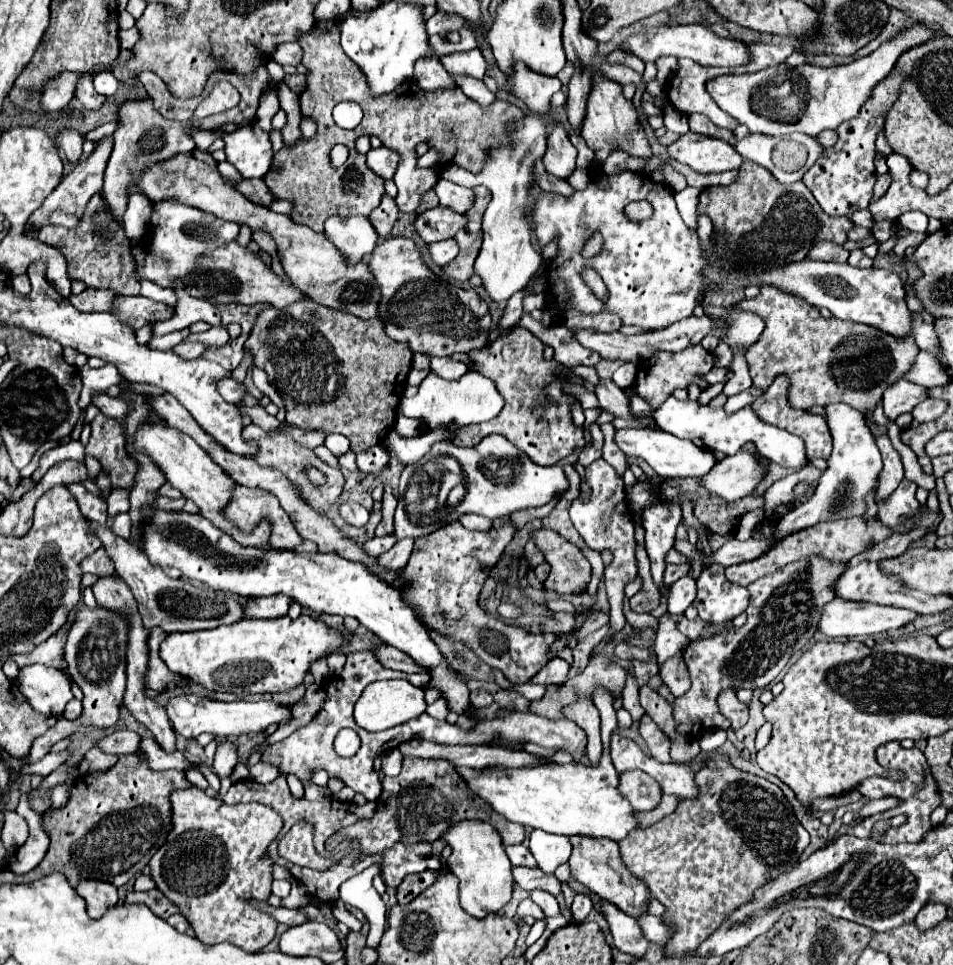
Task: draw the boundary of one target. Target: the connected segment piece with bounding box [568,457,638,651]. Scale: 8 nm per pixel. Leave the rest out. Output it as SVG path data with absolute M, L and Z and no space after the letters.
M604 457L592 461L586 467L584 473L584 481L590 487L590 495L584 501L582 495L578 495L572 505L570 505L570 519L574 523L574 527L578 529L578 533L582 535L582 539L586 541L588 547L602 551L602 549L610 549L614 553L614 561L610 563L610 567L604 571L604 585L608 591L608 601L610 601L610 635L594 649L600 651L602 645L606 641L612 639L612 635L616 635L624 625L624 613L622 613L622 599L624 599L624 587L626 581L632 581L634 577L638 577L638 563L636 563L636 541L634 541L634 521L632 515L628 511L626 505L626 489L624 489L624 481L622 477L616 473L616 469L604 461Z

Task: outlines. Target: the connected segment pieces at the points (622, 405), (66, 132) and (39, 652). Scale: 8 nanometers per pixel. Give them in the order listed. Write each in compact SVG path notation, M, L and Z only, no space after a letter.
M602 379L600 385L596 387L596 397L598 397L598 403L600 403L600 409L602 411L608 411L612 413L614 417L620 417L620 419L628 419L628 421L636 421L640 423L644 429L650 429L650 431L660 431L656 427L656 421L652 417L642 417L642 415L634 415L632 413L632 407L630 407L630 401L628 397L624 395L624 391L610 379Z
M58 129L56 135L54 135L54 143L68 157L68 161L76 163L80 159L80 155L82 155L84 137L74 129Z
M56 633L54 637L50 637L48 641L44 641L42 645L38 645L32 653L22 653L22 655L14 655L14 661L22 667L22 665L32 665L32 663L44 663L50 667L58 667L64 669L64 657L62 657L62 645L66 641L66 633Z

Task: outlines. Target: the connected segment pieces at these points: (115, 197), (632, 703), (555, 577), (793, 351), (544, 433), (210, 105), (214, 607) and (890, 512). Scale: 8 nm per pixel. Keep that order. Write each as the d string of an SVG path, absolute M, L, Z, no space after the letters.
M150 97L146 99L128 99L118 107L118 127L112 135L114 149L108 159L106 175L104 175L104 201L112 209L116 219L122 219L128 203L128 195L132 193L134 181L148 163L158 163L164 159L174 157L176 153L186 153L196 147L196 143L190 137L190 131L196 131L190 121L170 121L162 117L156 109Z
M628 675L628 679L626 679L626 687L624 687L624 691L622 691L622 705L624 705L624 709L632 715L634 721L638 721L638 719L644 715L644 709L642 709L640 703L638 703L638 683L636 683L636 679L630 677L630 675Z
M550 529L530 531L530 539L544 553L550 563L550 575L544 581L546 587L554 587L556 593L578 593L582 585L590 581L590 563L580 549Z
M768 285L760 287L756 299L742 299L732 307L758 313L766 323L760 341L746 349L754 385L766 389L778 373L786 373L790 377L788 399L796 409L848 403L868 419L880 403L882 393L912 369L920 353L914 337L888 337L872 325L838 321L838 317L826 319L806 301Z
M514 327L510 335L498 337L492 345L486 349L474 349L474 353L468 353L470 369L482 373L484 377L492 379L496 383L498 393L502 393L506 405L502 407L502 413L498 417L478 423L478 425L448 425L446 429L454 433L450 439L458 447L474 447L478 445L486 435L498 433L504 435L512 445L516 445L520 451L524 451L536 465L556 465L558 461L566 459L574 453L574 449L586 445L584 431L578 429L572 423L570 411L580 401L566 393L566 385L582 385L584 379L580 375L556 375L558 361L546 361L542 357L542 341L530 333L524 327Z
M214 81L214 87L212 87L210 95L206 99L202 99L202 103L196 107L194 119L204 119L208 115L228 111L228 109L236 107L238 101L240 101L240 93L232 83Z
M86 519L86 525L90 533L94 533L102 541L102 547L114 561L116 573L128 583L130 591L134 593L138 601L138 611L142 615L142 625L146 629L162 627L164 631L204 631L220 625L230 625L242 619L242 605L238 595L194 585L186 579L170 579L160 567L150 565L150 561L138 549L136 543L114 535L106 525L96 523L92 519Z
M904 479L904 481L898 485L898 489L896 489L890 497L886 497L886 501L878 501L878 499L876 499L878 517L880 517L886 525L898 529L898 525L902 525L900 519L906 517L906 515L916 513L918 507L920 507L920 503L916 501L914 493L916 493L916 485Z

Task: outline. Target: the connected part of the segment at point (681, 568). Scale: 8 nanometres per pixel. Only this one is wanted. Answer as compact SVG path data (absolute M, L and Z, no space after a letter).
M686 561L682 565L668 565L666 571L664 571L664 585L670 587L676 579L688 575L688 571L690 571L690 561Z

